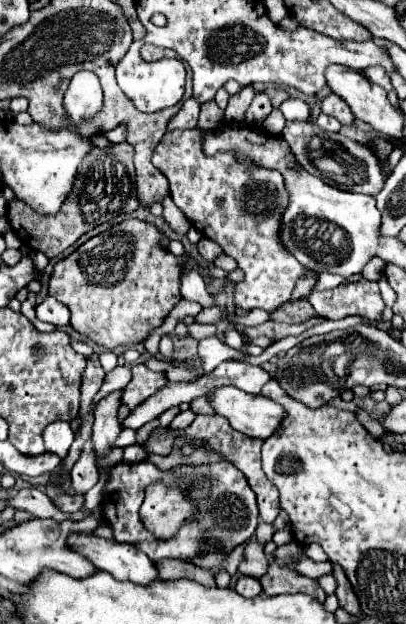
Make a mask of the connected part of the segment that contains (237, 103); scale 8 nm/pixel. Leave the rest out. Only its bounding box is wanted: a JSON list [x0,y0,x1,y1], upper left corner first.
[224,84,256,122]

